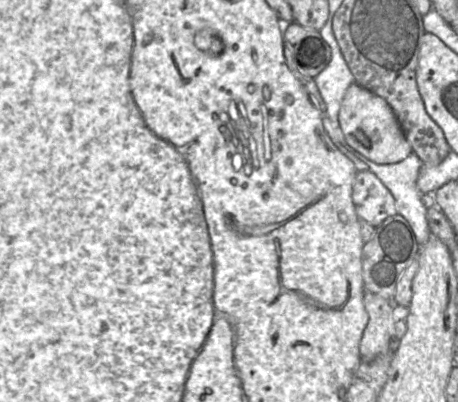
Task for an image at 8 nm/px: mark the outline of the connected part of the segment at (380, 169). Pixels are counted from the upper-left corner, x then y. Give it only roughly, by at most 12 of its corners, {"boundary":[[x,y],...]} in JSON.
{"boundary":[[412,152],[395,164],[363,156],[391,192],[397,214],[417,243],[431,233],[417,179],[423,165]]}

